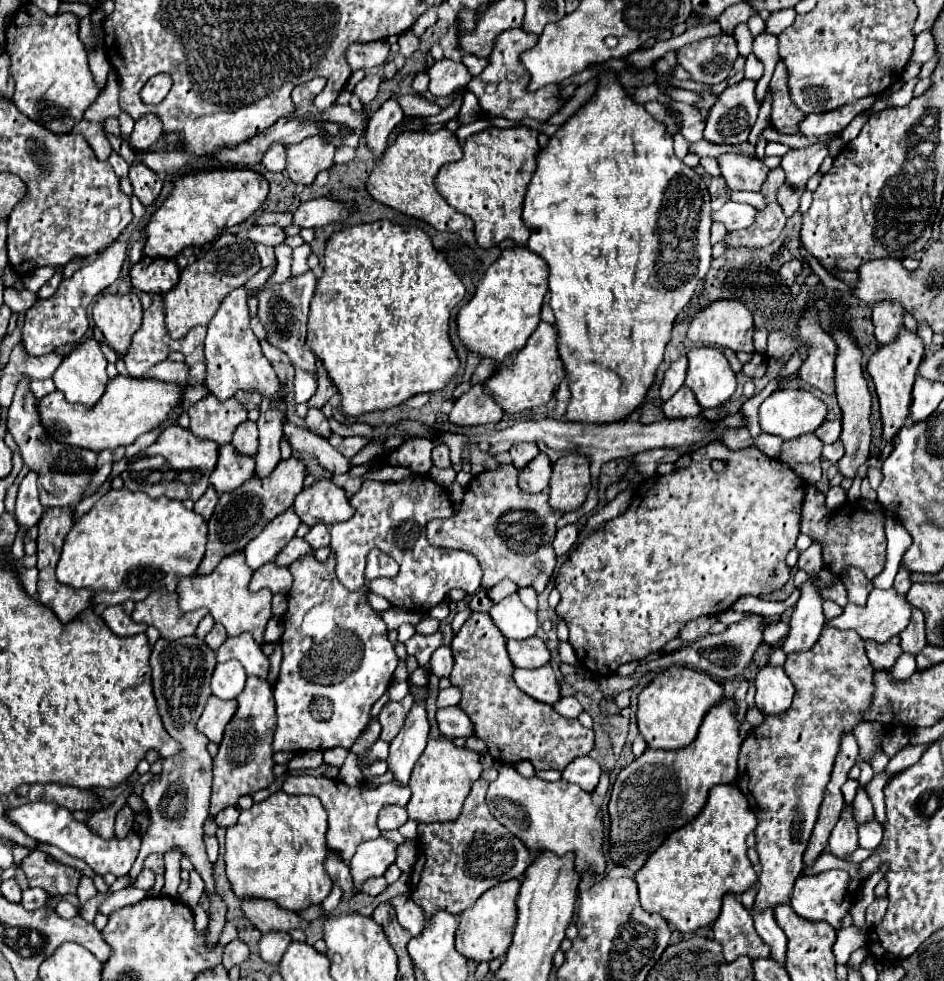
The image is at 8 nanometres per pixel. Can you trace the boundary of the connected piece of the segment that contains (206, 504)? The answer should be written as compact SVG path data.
M208 486L208 490L202 494L202 498L194 504L194 512L198 512L204 520L208 520L214 512L216 502L218 502L218 494L216 494L214 486Z

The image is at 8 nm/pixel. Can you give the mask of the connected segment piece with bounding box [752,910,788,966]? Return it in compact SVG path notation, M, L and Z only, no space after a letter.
M752 910L752 918L754 918L754 926L758 936L772 948L772 958L778 964L786 964L786 934L780 930L780 926L776 924L772 912L764 912L764 914L754 914Z

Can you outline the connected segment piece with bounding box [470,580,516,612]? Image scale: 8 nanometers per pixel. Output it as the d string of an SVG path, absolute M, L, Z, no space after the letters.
M504 580L496 586L492 586L492 588L480 588L470 600L470 610L472 612L478 612L478 610L488 612L492 604L500 602L504 596L508 596L512 592L516 592L516 584L510 582L510 580Z

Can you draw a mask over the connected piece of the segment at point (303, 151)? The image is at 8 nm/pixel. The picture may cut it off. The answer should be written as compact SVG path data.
M310 136L288 146L286 154L286 172L296 184L312 184L320 170L328 170L334 164L334 146L320 136Z

